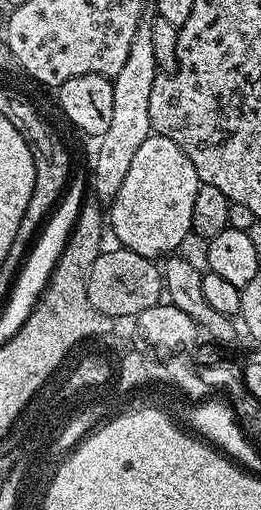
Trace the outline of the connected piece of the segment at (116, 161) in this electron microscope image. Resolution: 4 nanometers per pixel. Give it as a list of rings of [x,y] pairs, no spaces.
[[[143,18],[136,30],[136,38],[132,38],[132,50],[128,50],[128,59],[124,61],[124,67],[120,74],[112,77],[112,123],[97,141],[98,153],[94,156],[94,169],[88,172],[89,191],[106,206],[114,201],[124,177],[132,170],[132,157],[136,155],[136,150],[152,135],[148,101],[152,94],[152,82],[156,82],[160,75],[152,47],[153,25],[153,19]]]

